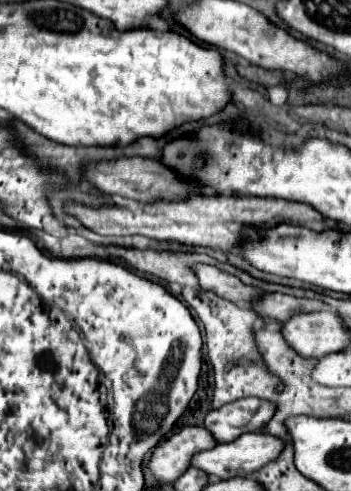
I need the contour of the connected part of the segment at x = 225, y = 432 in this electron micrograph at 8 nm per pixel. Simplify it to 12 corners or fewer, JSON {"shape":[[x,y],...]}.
{"shape":[[256,397],[206,413],[218,443],[260,431],[274,415],[272,403]]}

